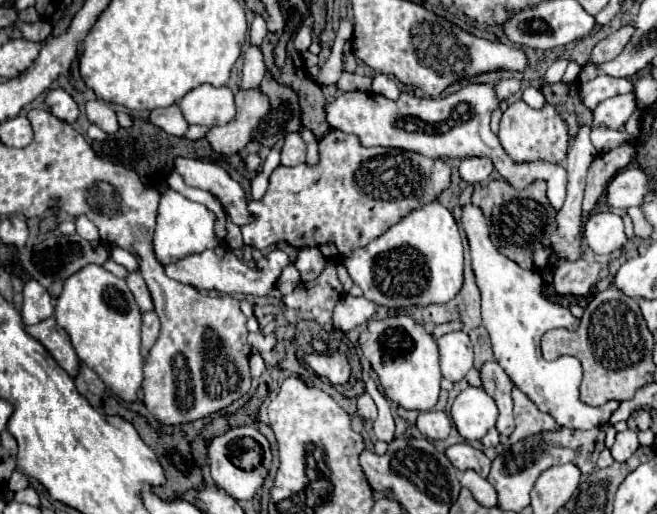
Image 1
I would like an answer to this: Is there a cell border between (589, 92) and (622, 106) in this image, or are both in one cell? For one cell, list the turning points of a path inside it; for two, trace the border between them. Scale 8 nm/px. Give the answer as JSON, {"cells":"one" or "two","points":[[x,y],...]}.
{"cells":"two","points":[[592,110],[594,110],[602,101],[605,101],[606,99],[617,96],[624,96],[627,94],[635,94]]}

